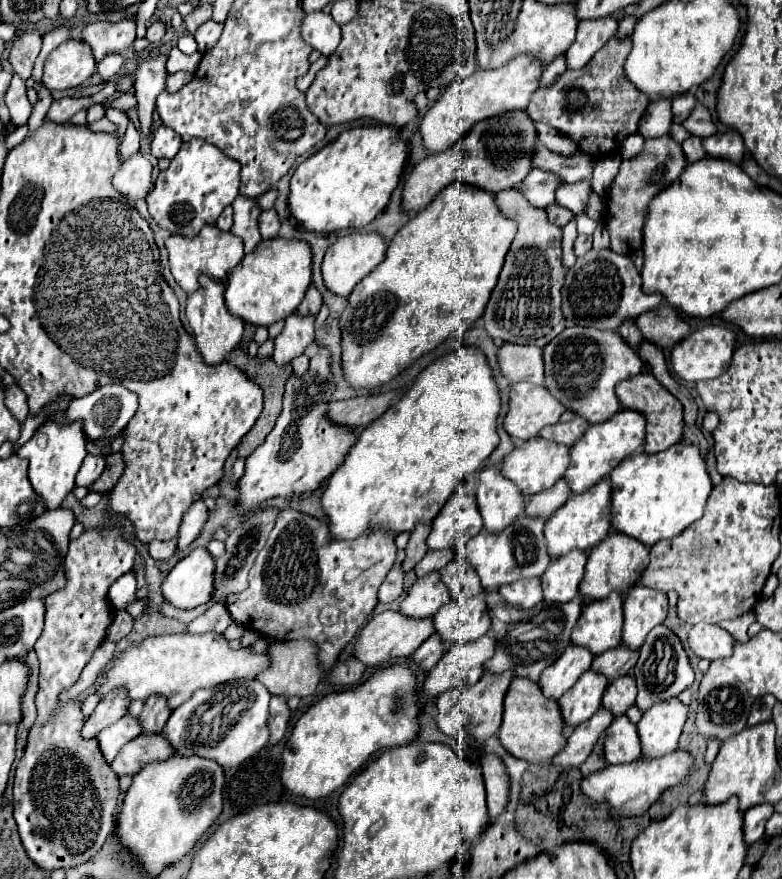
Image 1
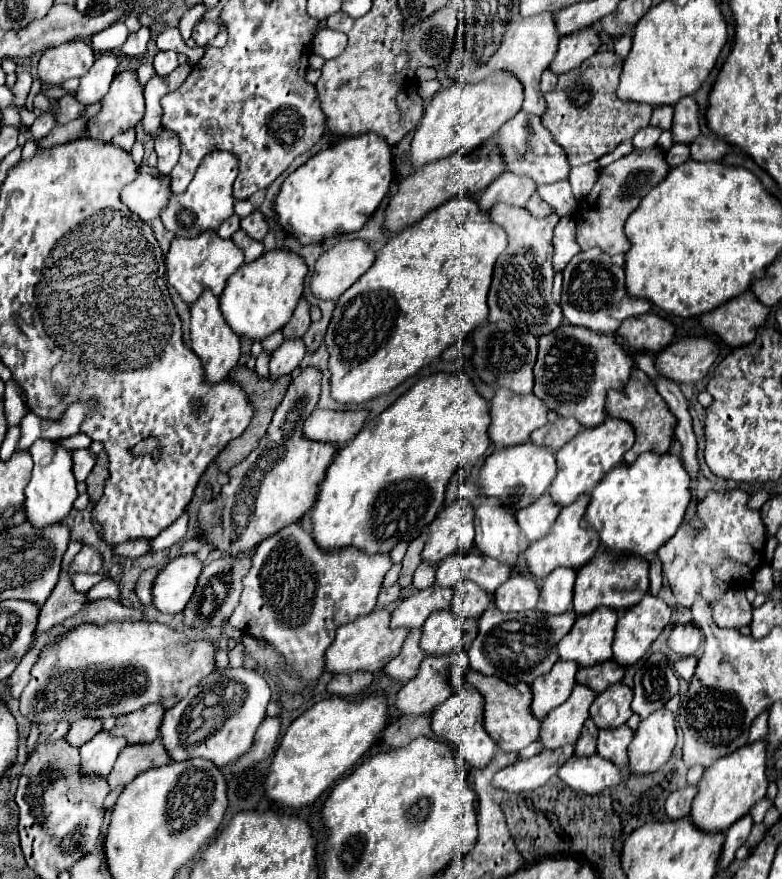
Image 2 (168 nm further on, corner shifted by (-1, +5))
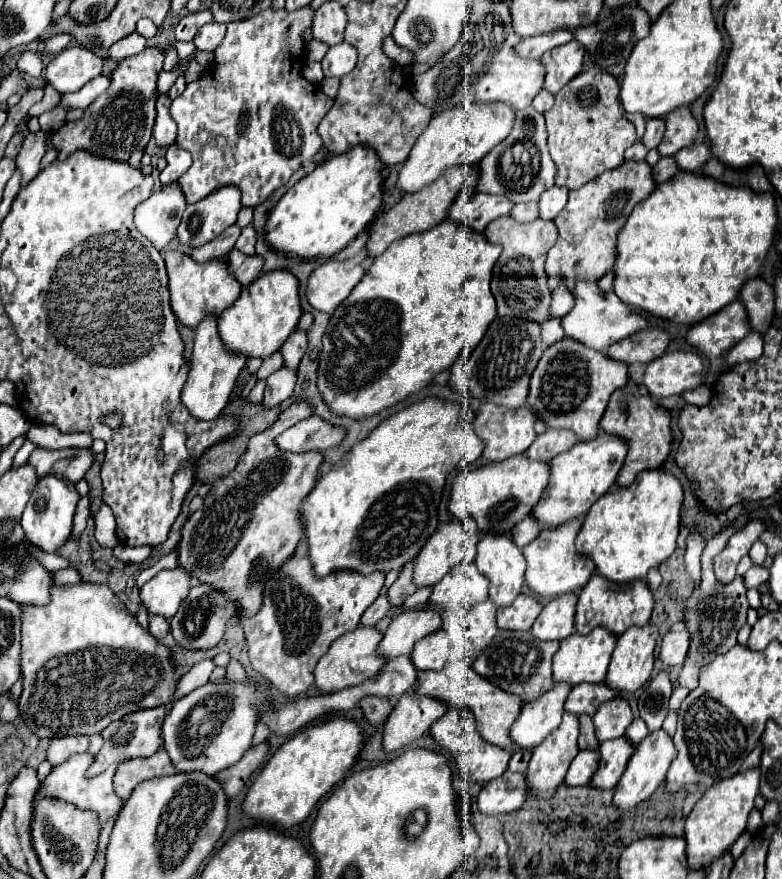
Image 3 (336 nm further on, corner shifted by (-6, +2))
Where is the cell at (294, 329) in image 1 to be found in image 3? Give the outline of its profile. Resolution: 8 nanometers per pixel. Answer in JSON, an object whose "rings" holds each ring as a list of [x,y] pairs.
{"rings":[[[280,367],[278,371],[274,371],[266,379],[266,391],[264,391],[262,403],[266,407],[276,407],[284,399],[288,399],[296,385],[296,373],[298,373],[296,369],[286,369],[286,367]]]}

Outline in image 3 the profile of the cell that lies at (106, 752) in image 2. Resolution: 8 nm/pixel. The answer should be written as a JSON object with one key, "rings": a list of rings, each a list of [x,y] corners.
{"rings":[[[80,753],[80,755],[74,755],[70,757],[68,761],[64,761],[62,765],[56,765],[52,769],[52,773],[40,783],[38,791],[40,795],[44,797],[58,797],[58,799],[64,799],[76,807],[82,807],[82,809],[92,809],[98,813],[100,817],[100,825],[104,825],[112,815],[116,815],[122,807],[122,801],[116,797],[114,789],[112,789],[112,777],[116,773],[116,765],[110,765],[106,771],[102,771],[100,775],[96,777],[86,777],[90,765],[94,763],[94,755],[90,753]]]}

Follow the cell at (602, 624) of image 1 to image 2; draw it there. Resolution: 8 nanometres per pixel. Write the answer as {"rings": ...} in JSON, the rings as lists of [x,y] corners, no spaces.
{"rings":[[[597,610],[589,620],[577,620],[571,632],[557,644],[559,660],[577,662],[583,668],[603,664],[611,658],[617,614],[613,610]]]}

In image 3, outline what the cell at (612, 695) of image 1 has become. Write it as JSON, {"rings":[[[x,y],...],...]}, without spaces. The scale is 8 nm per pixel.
{"rings":[[[616,697],[610,701],[604,701],[594,715],[594,725],[596,725],[596,737],[598,741],[608,741],[622,737],[632,723],[634,715],[626,699]]]}

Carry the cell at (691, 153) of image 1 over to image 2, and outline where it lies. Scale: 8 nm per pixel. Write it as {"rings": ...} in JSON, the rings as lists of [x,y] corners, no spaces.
{"rings":[[[673,144],[667,152],[665,152],[665,160],[669,162],[669,166],[679,166],[685,160],[689,160],[689,148],[687,144]]]}

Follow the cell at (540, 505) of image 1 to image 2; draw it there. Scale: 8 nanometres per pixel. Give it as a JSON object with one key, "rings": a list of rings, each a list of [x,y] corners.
{"rings":[[[545,494],[541,498],[537,498],[537,502],[529,504],[525,510],[517,510],[515,520],[517,520],[521,532],[525,534],[525,538],[529,542],[537,542],[551,530],[559,510],[561,508],[553,506],[553,502],[549,502],[549,496]]]}

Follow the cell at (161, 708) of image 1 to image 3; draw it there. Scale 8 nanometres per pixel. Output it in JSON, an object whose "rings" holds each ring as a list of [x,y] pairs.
{"rings":[[[154,707],[154,709],[142,709],[136,713],[130,713],[118,721],[114,721],[110,727],[102,731],[104,735],[104,747],[96,753],[96,761],[92,763],[92,771],[88,775],[98,775],[112,763],[122,763],[132,757],[150,757],[156,753],[158,747],[162,747],[162,737],[160,737],[160,727],[166,717],[166,707]]]}

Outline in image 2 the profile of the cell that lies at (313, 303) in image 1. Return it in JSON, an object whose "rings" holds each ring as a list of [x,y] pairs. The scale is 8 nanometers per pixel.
{"rings":[[[305,298],[299,300],[297,308],[295,308],[295,314],[291,318],[291,322],[283,328],[283,338],[285,340],[293,340],[293,338],[301,338],[307,328],[311,324],[311,318],[309,318],[309,304]]]}

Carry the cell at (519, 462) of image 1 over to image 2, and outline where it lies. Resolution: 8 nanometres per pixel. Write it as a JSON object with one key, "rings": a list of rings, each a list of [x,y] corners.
{"rings":[[[527,442],[521,446],[495,450],[491,456],[487,456],[483,466],[479,468],[477,488],[479,488],[479,496],[497,498],[505,508],[519,510],[535,502],[539,496],[543,496],[549,484],[553,482],[555,474],[557,474],[555,452],[551,452],[545,446],[541,448],[541,446],[533,446],[531,442]]]}

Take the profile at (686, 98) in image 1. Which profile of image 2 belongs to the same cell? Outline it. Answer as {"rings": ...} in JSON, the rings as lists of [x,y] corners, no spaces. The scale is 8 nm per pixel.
{"rings":[[[663,106],[661,110],[653,110],[651,122],[653,126],[661,128],[661,130],[669,130],[671,128],[671,120],[673,120],[673,108],[671,106]]]}

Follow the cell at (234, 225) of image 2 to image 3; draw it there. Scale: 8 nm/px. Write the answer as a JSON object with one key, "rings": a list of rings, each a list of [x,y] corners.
{"rings":[[[232,225],[222,235],[218,235],[214,241],[210,241],[210,243],[194,249],[192,257],[196,261],[200,261],[200,263],[204,263],[208,259],[222,259],[222,257],[226,257],[234,249],[234,245],[238,241],[238,233],[240,233],[240,227]]]}

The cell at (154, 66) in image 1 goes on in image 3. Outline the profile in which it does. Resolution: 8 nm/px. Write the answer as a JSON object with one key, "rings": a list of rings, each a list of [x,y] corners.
{"rings":[[[160,93],[156,101],[156,123],[154,123],[154,141],[158,147],[168,147],[176,141],[176,123],[170,117],[170,95]]]}

